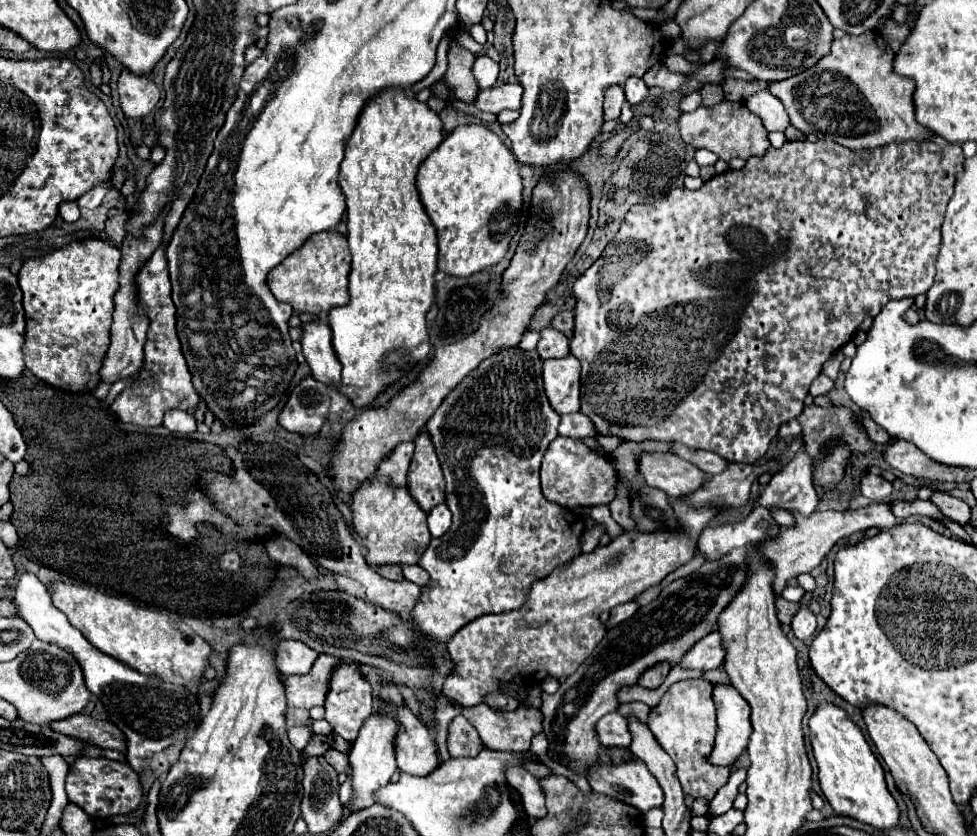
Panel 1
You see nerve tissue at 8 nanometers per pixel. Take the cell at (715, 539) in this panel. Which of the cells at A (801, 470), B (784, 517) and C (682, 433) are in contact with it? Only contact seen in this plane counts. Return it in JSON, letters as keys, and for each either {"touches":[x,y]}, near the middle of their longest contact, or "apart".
{"A":{"touches":[762,506]},"B":{"touches":[775,519]},"C":"apart"}

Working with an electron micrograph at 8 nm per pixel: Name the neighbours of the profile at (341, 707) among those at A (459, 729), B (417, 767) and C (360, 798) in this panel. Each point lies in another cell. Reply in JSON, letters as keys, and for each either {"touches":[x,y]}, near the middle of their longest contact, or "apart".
{"A":"apart","B":"apart","C":{"touches":[361,726]}}

